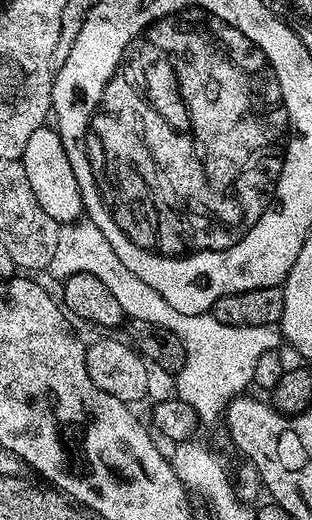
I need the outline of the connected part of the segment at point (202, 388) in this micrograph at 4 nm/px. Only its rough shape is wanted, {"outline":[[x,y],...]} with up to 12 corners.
{"outline":[[87,218],[61,227],[46,272],[94,274],[128,320],[176,335],[174,396],[219,421],[253,387],[275,327],[191,316],[118,262]]}

